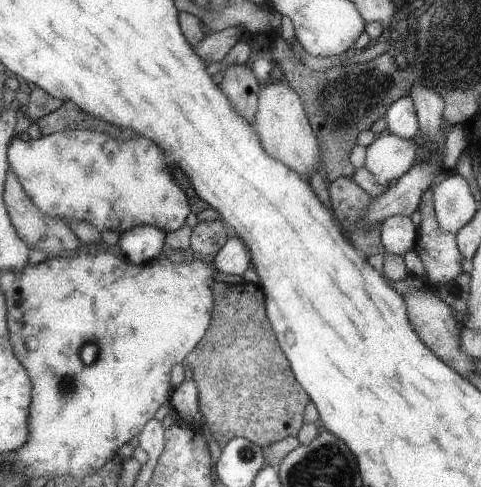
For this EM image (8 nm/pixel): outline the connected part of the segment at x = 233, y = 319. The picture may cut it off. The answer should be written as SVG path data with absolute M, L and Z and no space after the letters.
M215 281L213 284L215 304L210 328L198 346L186 356L185 365L194 373L199 384L201 411L208 421L211 434L223 448L234 437L243 437L260 447L283 440L286 436L297 436L303 426L303 412L309 404L309 394L301 388L294 375L290 359L278 343L267 315L265 290L259 284L240 285Z

